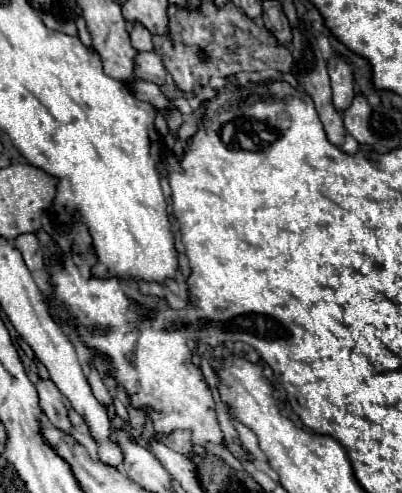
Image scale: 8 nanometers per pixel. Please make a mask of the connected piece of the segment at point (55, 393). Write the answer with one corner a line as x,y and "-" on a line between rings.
39,380
35,386
37,386
37,392
39,392
39,404
41,404
47,420
55,428
71,434
73,426
71,426
71,420
69,420
69,410
65,406
63,394
57,390
57,386
51,380

